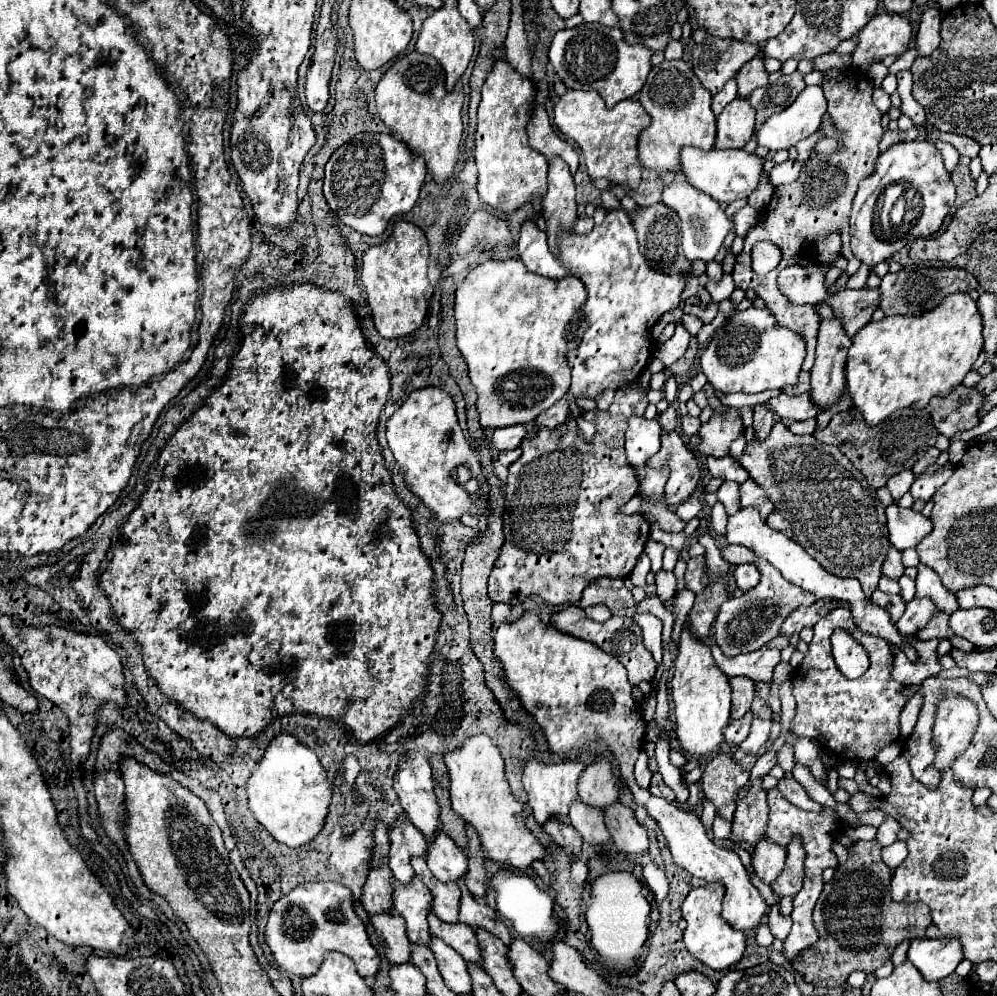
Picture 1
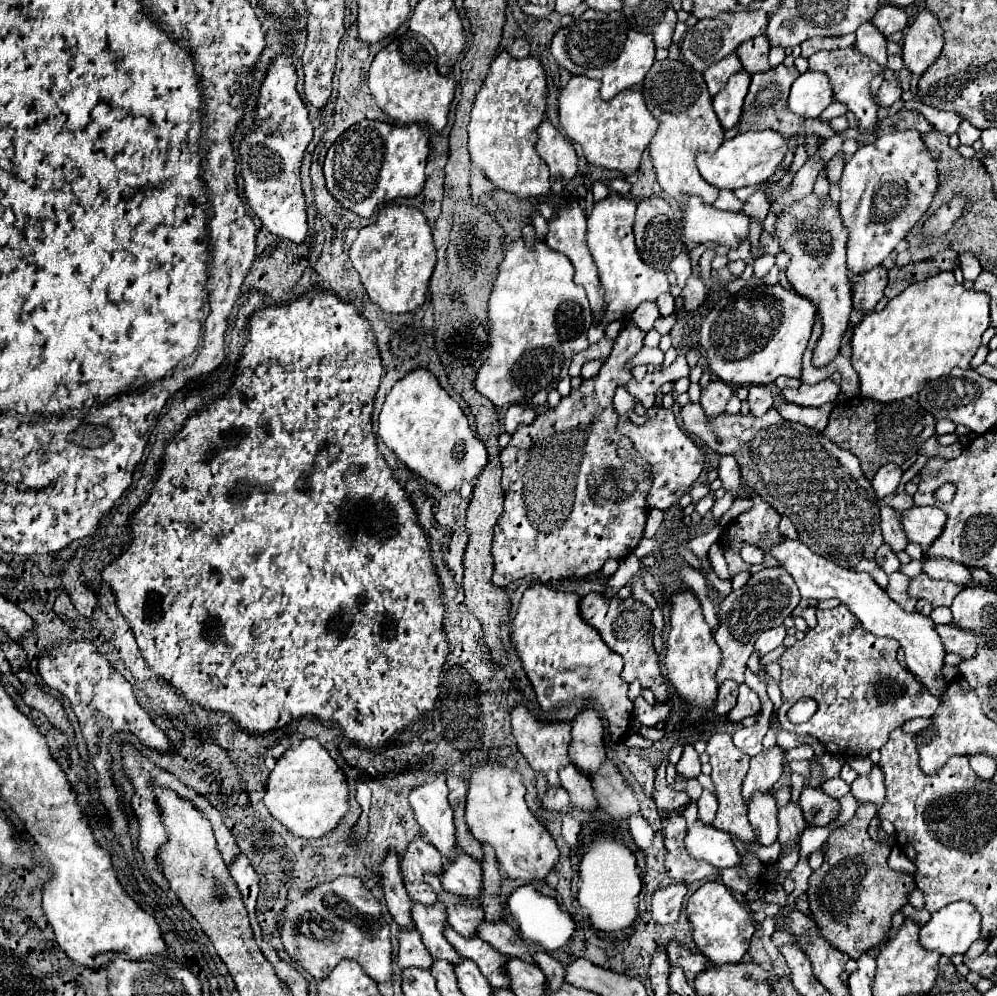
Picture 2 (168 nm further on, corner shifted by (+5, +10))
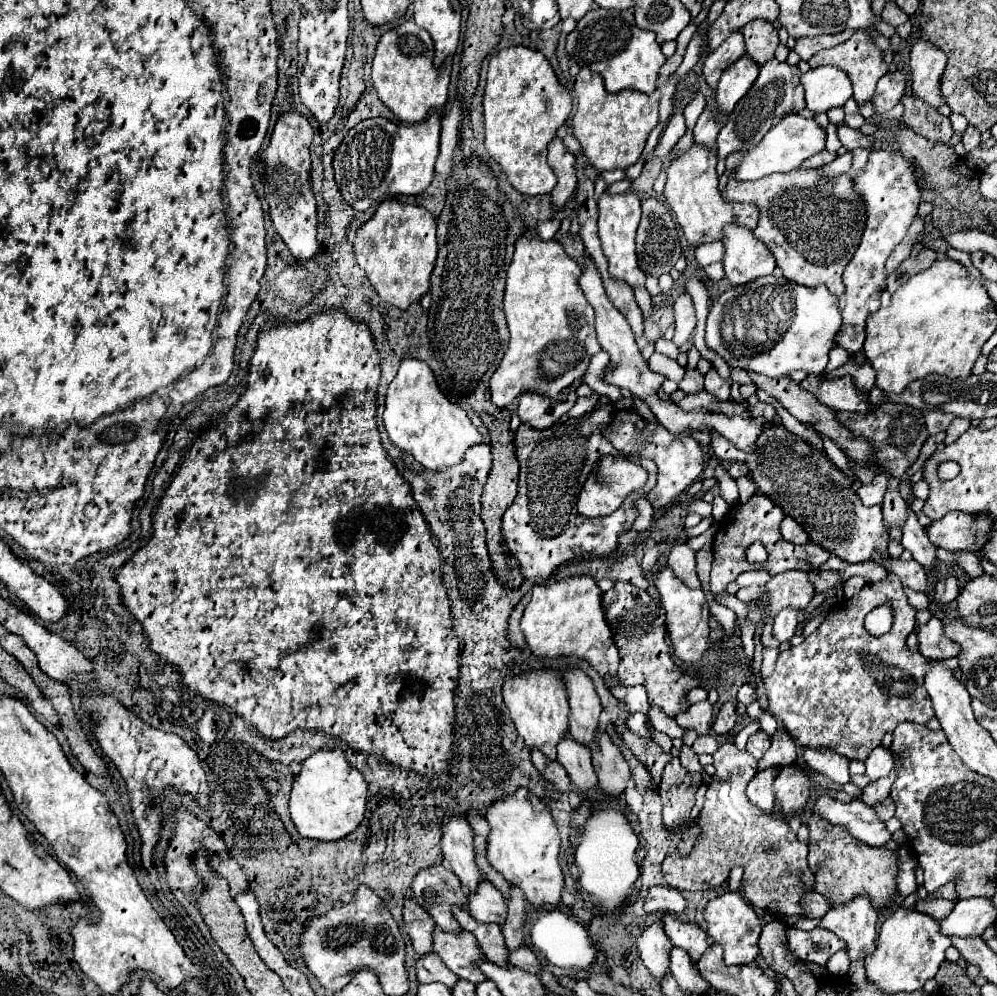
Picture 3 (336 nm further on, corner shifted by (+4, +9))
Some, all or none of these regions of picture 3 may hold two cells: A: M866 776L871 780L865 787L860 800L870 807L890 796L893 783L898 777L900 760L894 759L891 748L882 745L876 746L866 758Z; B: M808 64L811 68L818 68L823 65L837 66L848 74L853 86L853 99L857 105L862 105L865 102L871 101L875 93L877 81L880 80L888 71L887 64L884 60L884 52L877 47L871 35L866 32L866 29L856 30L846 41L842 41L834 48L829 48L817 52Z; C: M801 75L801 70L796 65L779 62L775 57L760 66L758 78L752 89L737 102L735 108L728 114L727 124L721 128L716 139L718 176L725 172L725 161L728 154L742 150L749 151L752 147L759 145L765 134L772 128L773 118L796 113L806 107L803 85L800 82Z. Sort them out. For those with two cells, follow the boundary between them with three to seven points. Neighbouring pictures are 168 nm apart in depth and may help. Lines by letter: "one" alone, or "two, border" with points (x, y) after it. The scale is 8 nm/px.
A: two, border (896, 760), (888, 774), (870, 782)
B: one
C: one

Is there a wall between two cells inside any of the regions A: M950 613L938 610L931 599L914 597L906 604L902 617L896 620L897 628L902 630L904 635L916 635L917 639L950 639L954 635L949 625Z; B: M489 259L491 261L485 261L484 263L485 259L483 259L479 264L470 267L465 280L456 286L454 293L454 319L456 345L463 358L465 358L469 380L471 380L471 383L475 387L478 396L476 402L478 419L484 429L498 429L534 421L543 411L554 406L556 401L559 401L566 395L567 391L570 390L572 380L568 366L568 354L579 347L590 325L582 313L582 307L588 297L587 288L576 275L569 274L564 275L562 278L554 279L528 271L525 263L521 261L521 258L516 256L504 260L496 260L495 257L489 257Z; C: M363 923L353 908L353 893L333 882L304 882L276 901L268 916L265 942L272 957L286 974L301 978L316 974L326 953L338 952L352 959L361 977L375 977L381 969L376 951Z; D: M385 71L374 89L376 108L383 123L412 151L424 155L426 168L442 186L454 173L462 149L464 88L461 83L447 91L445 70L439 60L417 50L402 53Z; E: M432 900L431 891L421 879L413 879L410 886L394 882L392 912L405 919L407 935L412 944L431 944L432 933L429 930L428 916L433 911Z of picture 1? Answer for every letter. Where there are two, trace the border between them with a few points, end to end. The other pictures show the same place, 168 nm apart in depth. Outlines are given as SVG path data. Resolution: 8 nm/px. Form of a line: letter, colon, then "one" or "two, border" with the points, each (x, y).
A: two, border (937, 609), (923, 628), (915, 634)
B: one
C: one
D: one
E: one

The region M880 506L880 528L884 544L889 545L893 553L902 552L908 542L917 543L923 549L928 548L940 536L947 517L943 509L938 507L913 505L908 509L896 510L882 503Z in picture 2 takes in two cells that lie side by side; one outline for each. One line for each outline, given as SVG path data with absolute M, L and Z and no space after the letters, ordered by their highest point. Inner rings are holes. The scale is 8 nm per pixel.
M880 503L880 528L883 536L884 544L889 545L893 553L899 553L908 546L908 539L904 534L901 520L899 518L899 510Z
M917 506L899 510L901 525L909 543L917 543L923 549L940 536L946 521L946 513L938 507Z

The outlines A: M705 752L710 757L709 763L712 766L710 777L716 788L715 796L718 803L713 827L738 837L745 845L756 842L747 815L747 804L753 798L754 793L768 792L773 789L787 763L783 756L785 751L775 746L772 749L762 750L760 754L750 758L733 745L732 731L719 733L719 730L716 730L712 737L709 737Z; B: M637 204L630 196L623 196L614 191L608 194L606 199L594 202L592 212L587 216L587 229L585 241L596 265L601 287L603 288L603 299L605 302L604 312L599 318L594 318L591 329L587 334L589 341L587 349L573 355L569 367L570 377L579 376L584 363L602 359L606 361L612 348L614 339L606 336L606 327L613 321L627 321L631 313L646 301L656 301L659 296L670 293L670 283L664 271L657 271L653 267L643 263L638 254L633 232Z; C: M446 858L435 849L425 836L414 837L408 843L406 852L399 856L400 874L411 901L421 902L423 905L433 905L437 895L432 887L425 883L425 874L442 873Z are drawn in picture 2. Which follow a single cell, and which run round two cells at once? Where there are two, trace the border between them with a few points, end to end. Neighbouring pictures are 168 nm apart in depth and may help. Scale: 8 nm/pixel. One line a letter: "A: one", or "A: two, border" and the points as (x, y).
A: two, border (751, 758), (740, 787), (741, 798), (746, 804)
B: one
C: one

